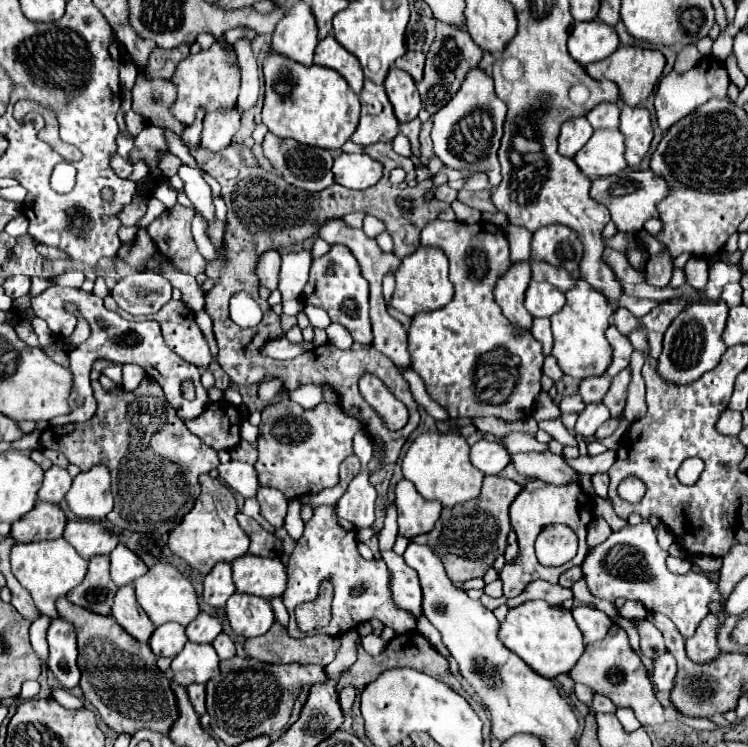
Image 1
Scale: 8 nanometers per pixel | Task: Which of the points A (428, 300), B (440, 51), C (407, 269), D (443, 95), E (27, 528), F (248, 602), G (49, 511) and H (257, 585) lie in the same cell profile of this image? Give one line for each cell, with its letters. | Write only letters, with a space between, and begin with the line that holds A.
A C
B D
E G
F
H

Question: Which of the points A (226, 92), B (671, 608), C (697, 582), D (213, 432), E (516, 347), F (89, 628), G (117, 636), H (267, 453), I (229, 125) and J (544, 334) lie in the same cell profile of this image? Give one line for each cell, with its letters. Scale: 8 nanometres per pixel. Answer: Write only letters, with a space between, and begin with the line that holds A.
A
B C
D
E
F G
H
I
J

